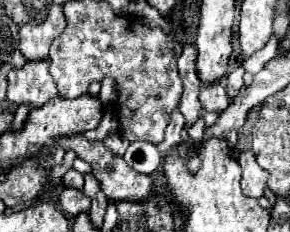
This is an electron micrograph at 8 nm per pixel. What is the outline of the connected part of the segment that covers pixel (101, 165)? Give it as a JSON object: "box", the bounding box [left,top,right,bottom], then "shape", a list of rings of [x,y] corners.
{"box":[57,134,153,202],"shape":[[[75,134],[75,136],[67,136],[67,138],[61,138],[57,142],[57,146],[65,148],[65,150],[75,150],[79,158],[83,158],[85,162],[89,162],[93,166],[93,176],[101,182],[101,188],[105,192],[105,196],[109,200],[115,200],[115,202],[121,202],[121,200],[129,200],[129,202],[141,202],[145,198],[151,196],[153,192],[153,180],[151,176],[145,176],[145,174],[139,174],[137,170],[133,170],[131,166],[125,164],[125,160],[121,156],[115,156],[109,148],[103,146],[103,142],[87,142],[83,140],[81,134]]]}

